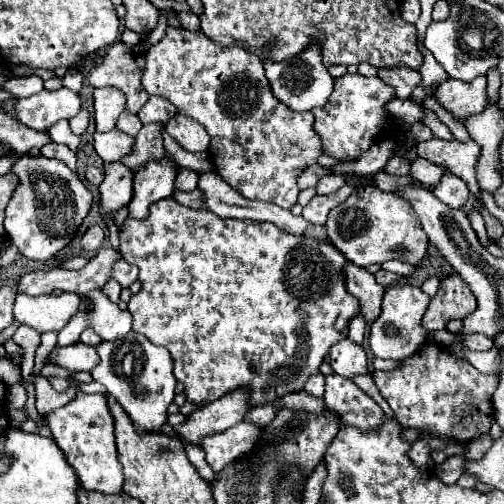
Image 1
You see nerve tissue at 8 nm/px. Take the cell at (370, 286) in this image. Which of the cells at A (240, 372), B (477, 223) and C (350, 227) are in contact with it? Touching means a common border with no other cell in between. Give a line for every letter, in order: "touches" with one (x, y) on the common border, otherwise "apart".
A: touches (345, 288)
B: apart
C: touches (355, 264)

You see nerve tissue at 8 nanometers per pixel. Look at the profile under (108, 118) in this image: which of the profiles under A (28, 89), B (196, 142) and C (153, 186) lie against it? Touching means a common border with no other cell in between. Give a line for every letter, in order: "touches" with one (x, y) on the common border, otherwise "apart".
A: apart
B: apart
C: apart

